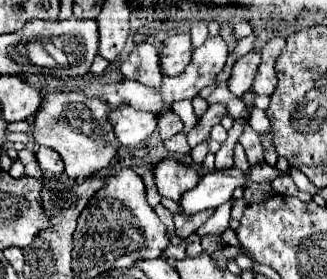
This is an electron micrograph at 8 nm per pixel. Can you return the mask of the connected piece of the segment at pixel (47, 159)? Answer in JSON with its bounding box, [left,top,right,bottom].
[36,146,64,176]

